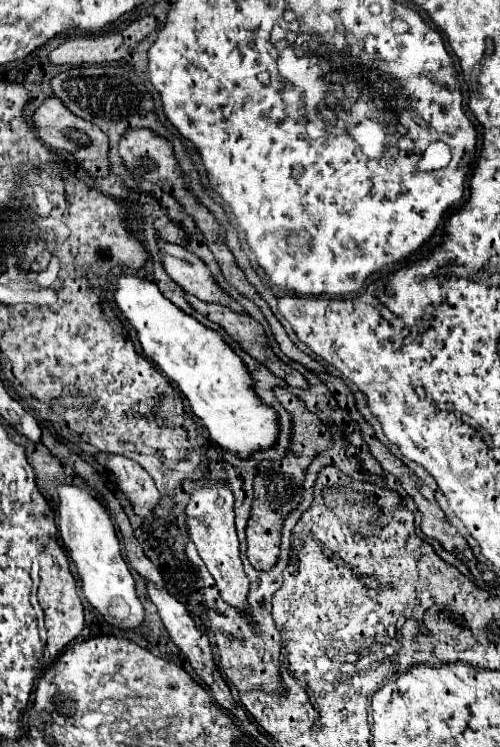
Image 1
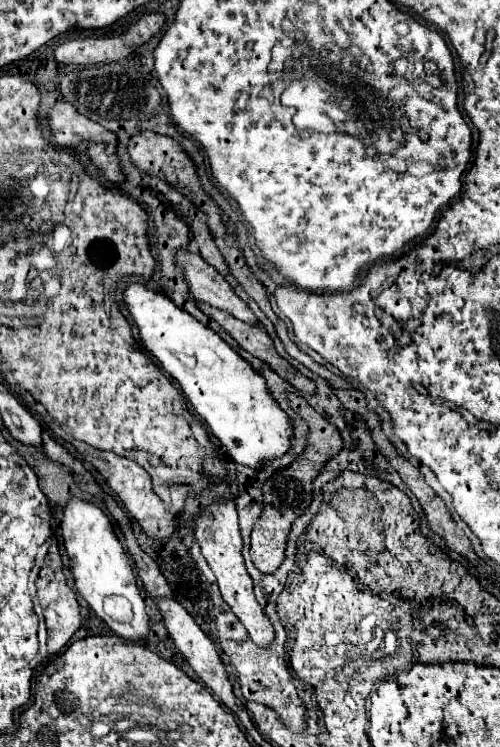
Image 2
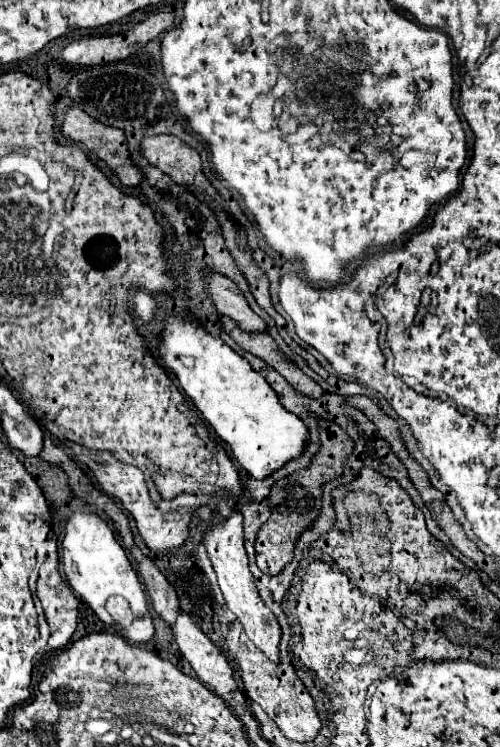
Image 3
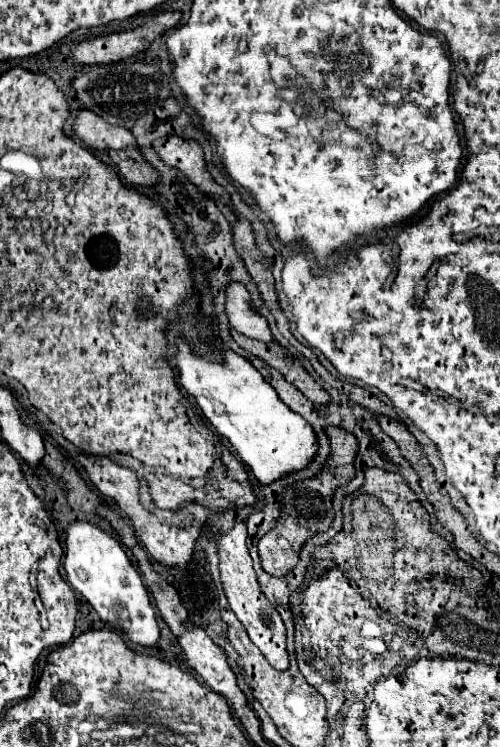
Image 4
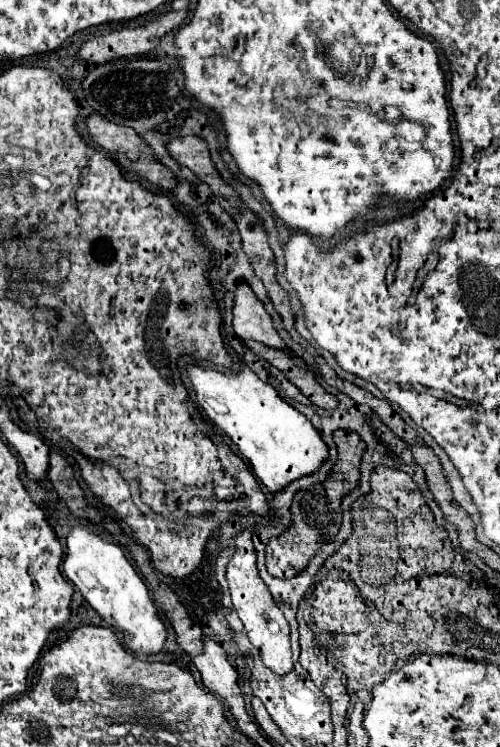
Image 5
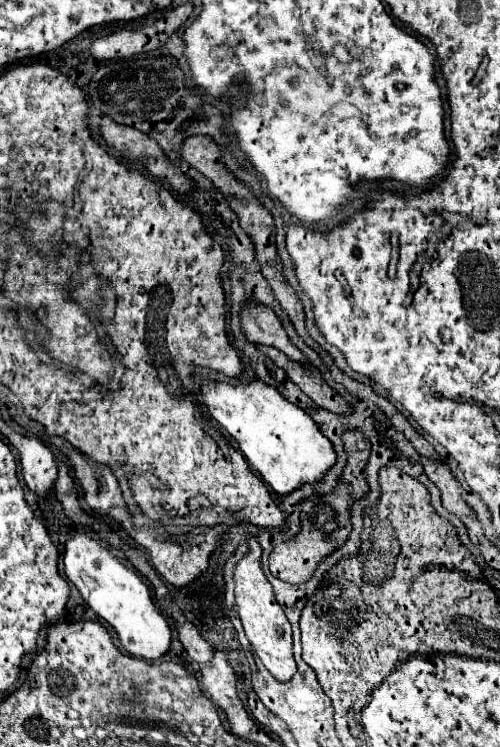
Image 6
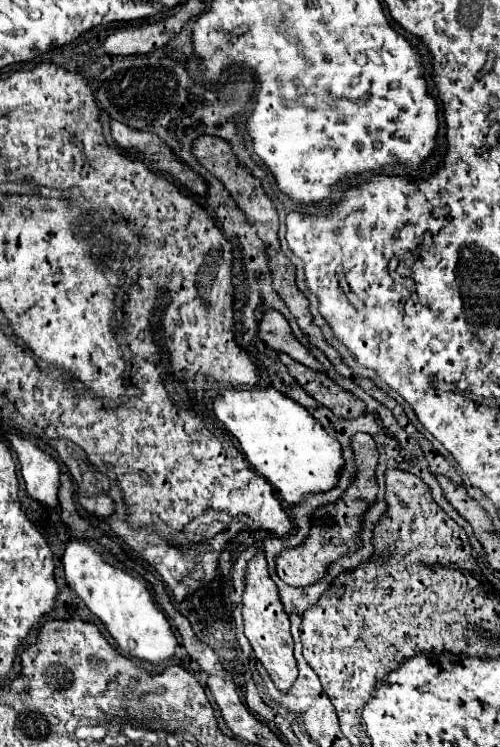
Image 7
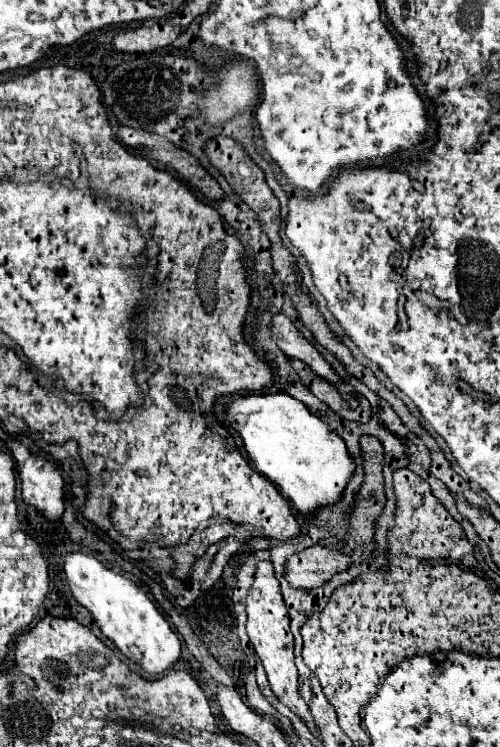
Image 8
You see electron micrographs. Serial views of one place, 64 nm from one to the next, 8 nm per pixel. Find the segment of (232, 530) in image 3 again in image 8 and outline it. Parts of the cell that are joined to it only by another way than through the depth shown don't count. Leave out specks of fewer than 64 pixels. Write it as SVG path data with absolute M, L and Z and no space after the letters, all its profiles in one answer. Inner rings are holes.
M260 560L256 564L254 582L252 582L252 586L248 590L248 598L246 598L246 614L248 614L246 632L248 632L248 638L250 638L258 658L262 660L262 666L268 674L268 682L270 682L272 692L280 698L280 702L284 702L290 710L294 710L308 724L308 728L312 728L314 722L312 722L312 716L308 712L308 706L298 696L298 670L294 666L294 654L292 654L294 638L290 632L288 610L286 610L282 594L280 594L280 584L274 578L272 564L266 560Z

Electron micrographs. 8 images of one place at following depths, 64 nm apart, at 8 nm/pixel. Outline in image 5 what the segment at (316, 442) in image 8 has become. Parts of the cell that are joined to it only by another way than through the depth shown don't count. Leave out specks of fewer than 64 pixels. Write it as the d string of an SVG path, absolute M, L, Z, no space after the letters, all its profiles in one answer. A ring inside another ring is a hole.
M188 364L186 376L206 416L230 436L238 446L240 456L252 466L254 476L270 492L278 492L288 482L312 474L326 460L328 448L310 420L286 404L278 392L270 384L262 382L246 364L240 364L236 374Z

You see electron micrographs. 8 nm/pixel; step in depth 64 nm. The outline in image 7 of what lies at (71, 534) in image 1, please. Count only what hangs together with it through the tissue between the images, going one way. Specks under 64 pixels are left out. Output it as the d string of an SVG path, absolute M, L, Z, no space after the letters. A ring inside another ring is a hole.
M72 540L66 546L62 564L68 586L106 624L110 636L118 642L122 652L150 664L160 664L174 656L174 650L178 646L176 636L170 628L168 618L156 608L148 588L128 572L104 562L92 540Z

